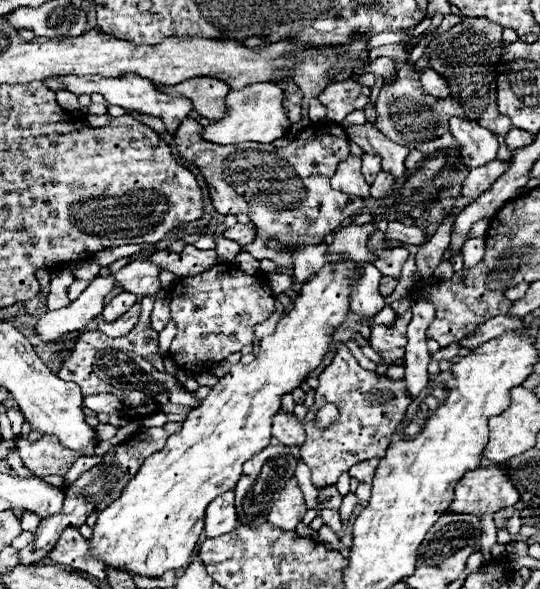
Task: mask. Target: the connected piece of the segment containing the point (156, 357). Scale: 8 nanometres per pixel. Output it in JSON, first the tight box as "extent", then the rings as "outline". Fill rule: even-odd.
{"extent":[109,296,165,370],"outline":[[[155,296],[153,298],[143,298],[141,306],[141,318],[139,324],[123,338],[109,338],[109,346],[117,346],[117,348],[125,348],[125,350],[133,350],[137,354],[143,354],[157,370],[165,370],[163,366],[163,358],[159,354],[159,342],[157,342],[157,332],[149,326],[149,316],[155,304]]]}

